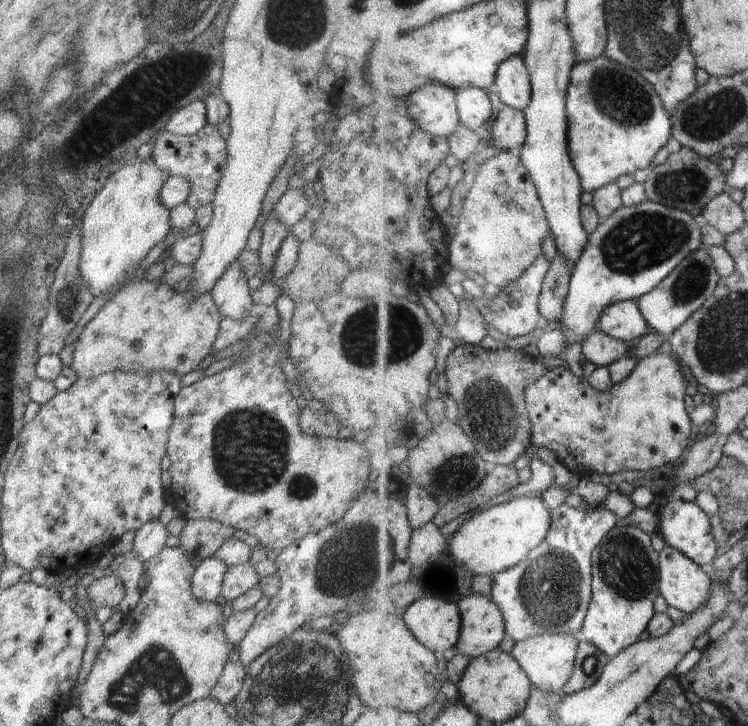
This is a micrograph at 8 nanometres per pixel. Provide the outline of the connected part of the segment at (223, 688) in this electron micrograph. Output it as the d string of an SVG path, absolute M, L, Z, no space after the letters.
M228 661L222 674L220 674L220 678L216 681L214 688L212 688L210 697L222 705L234 701L236 695L243 690L244 676L246 675L246 669L240 661Z

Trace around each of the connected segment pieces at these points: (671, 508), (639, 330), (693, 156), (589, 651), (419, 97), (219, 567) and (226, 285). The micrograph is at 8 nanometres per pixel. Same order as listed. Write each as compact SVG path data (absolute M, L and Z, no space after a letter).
M673 498L665 506L661 514L660 533L668 545L672 545L687 553L688 556L698 564L712 564L718 556L719 544L714 538L714 528L710 515L698 504L698 502L688 502L686 500Z
M631 300L610 306L602 314L597 330L607 332L610 336L625 340L630 344L632 340L646 336L650 326L643 309L640 308L639 301Z
M683 147L677 153L672 153L665 163L650 170L644 183L650 200L685 210L699 218L702 218L710 201L715 196L728 192L730 187L727 173L719 159L706 158L690 147Z
M583 638L577 656L575 675L572 676L571 683L565 688L565 692L578 694L582 690L594 687L600 682L610 663L611 657L608 653Z
M432 81L403 100L410 116L436 136L454 135L460 128L459 91Z
M216 556L208 557L197 564L191 580L192 594L196 596L196 600L215 602L221 594L222 581L227 570L227 564Z
M238 260L226 268L226 272L216 280L211 290L212 298L222 317L232 320L243 320L255 310L256 305L250 293L246 274Z

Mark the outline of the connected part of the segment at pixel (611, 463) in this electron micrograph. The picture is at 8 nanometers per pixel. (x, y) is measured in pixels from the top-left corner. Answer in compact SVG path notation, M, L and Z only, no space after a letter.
M657 352L656 354L647 356L641 359L636 367L636 370L632 373L630 378L624 380L620 384L615 384L608 392L600 392L589 379L576 376L574 371L567 365L561 365L550 369L536 382L532 382L531 386L527 388L527 407L528 412L531 413L532 430L533 430L533 442L536 446L549 447L552 452L557 455L558 462L565 463L570 470L580 470L580 466L585 465L586 468L592 469L594 472L600 474L616 474L621 471L638 470L638 472L648 472L656 470L656 468L662 468L662 466L668 466L668 464L678 464L684 459L687 451L690 448L690 438L692 438L692 426L694 421L691 417L691 411L689 406L686 406L686 397L688 397L688 380L686 380L686 374L682 370L682 362L680 358L672 356L672 354L665 354L664 352Z

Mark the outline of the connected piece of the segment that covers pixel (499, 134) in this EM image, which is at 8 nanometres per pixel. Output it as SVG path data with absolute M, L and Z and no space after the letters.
M505 105L495 120L491 134L489 146L492 148L521 152L529 135L527 113Z

